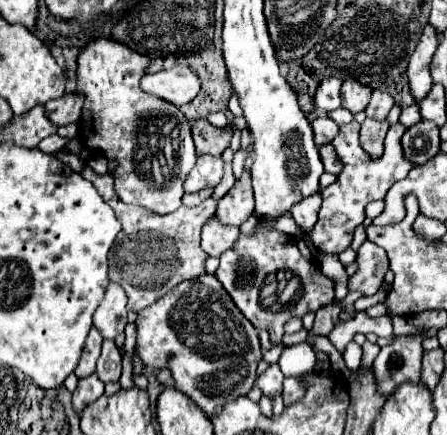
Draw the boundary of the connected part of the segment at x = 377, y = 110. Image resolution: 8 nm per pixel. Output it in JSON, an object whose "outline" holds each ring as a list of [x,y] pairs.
{"outline":[[[373,91],[373,97],[371,97],[365,113],[367,113],[367,117],[373,117],[373,119],[383,121],[383,119],[387,119],[387,113],[391,111],[393,105],[395,103],[393,103],[393,99],[391,99],[389,93],[385,95],[383,91]]]}

